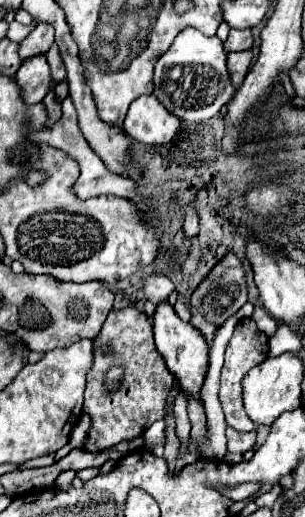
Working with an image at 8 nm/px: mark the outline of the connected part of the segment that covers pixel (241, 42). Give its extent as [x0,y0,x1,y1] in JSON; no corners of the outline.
[225,29,253,53]

